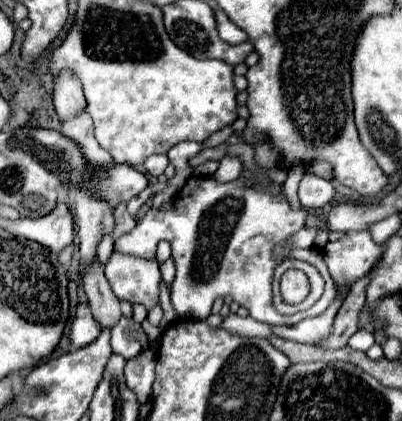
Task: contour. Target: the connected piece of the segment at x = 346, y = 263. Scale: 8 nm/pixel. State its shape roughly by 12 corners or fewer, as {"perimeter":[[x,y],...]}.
{"perimeter":[[365,230],[324,247],[338,289],[368,275],[382,247]]}

